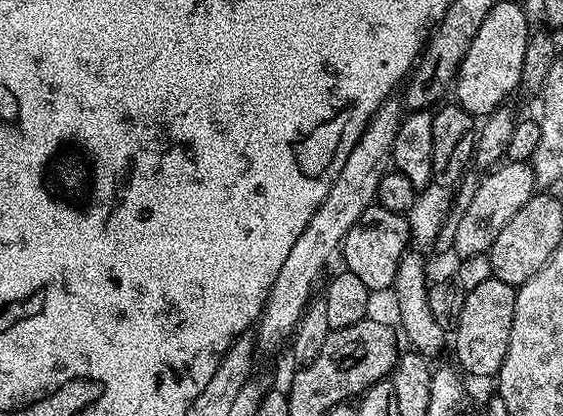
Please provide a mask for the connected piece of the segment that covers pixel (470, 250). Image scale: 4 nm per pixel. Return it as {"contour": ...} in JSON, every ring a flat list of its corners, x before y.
{"contour":[[504,161,485,175,488,176,477,182,476,192,470,205,466,205,466,209,459,212,455,220,456,228,451,250,457,251,460,259,482,255,490,250,498,233,506,229,506,221,510,221,510,217,514,217,514,213,518,213,518,209,522,209,522,205,526,205,526,201,530,201,537,190,536,178,528,163]]}

